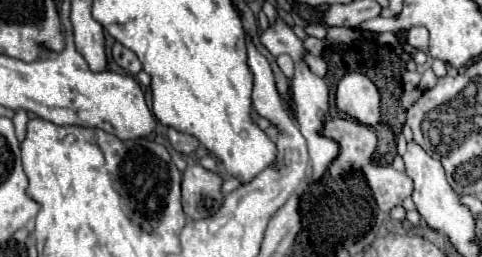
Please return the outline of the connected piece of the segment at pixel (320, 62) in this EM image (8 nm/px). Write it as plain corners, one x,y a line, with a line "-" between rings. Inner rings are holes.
307,54
307,58
305,58
307,62
309,62
309,68
317,74
317,76
325,76
327,74
327,62
323,60
323,58
319,58
319,56
313,56
313,54

